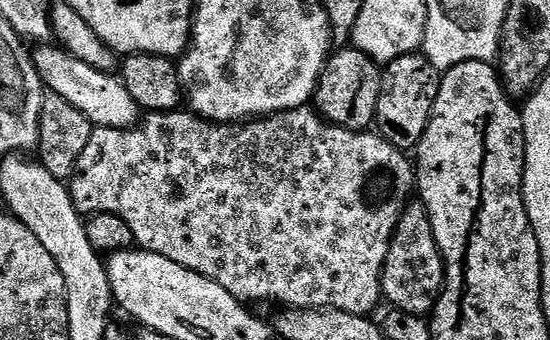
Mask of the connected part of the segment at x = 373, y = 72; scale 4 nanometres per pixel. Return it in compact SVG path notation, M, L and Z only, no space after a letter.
M349 47L337 51L330 56L319 79L316 96L323 97L321 113L328 122L339 126L351 130L368 130L374 124L377 101L380 100L382 70L374 59L359 48Z

